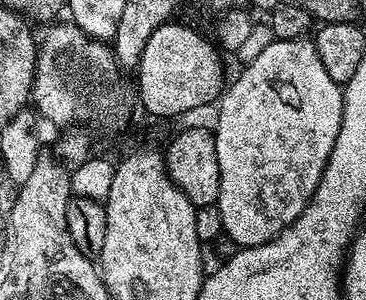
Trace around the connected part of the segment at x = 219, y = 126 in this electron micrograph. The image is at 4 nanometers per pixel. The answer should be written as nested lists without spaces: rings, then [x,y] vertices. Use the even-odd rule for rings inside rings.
[[[304,38],[302,40],[276,40],[272,39],[269,46],[265,46],[265,50],[261,50],[261,54],[257,54],[257,58],[253,58],[253,62],[249,62],[242,69],[244,76],[239,76],[235,81],[226,85],[225,91],[222,93],[221,99],[218,101],[217,108],[219,108],[219,117],[213,123],[213,131],[215,133],[215,145],[217,146],[217,166],[221,170],[221,190],[219,191],[219,209],[221,210],[221,222],[223,223],[224,233],[233,238],[233,242],[239,248],[252,248],[253,246],[261,246],[265,242],[275,239],[281,234],[281,230],[285,230],[290,226],[299,215],[305,210],[305,206],[313,198],[313,194],[317,190],[317,182],[321,182],[321,174],[325,170],[325,162],[329,162],[329,154],[333,154],[333,146],[337,142],[337,134],[341,130],[341,122],[343,121],[343,88],[337,82],[333,82],[333,78],[329,78],[329,74],[325,70],[325,66],[321,63],[321,58],[317,54],[314,43],[310,39]]]

